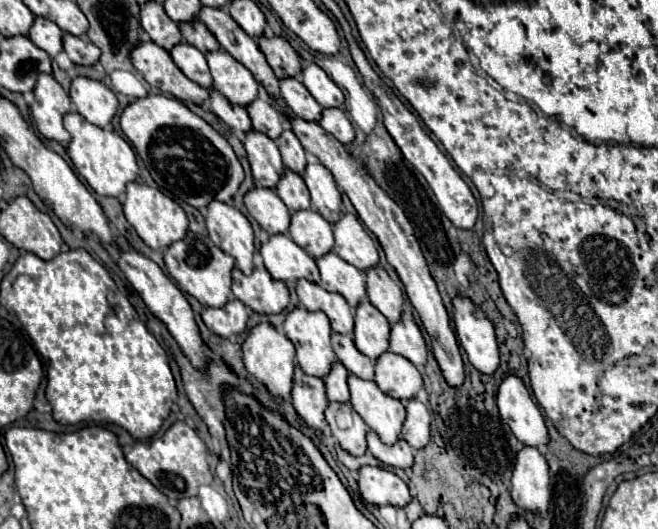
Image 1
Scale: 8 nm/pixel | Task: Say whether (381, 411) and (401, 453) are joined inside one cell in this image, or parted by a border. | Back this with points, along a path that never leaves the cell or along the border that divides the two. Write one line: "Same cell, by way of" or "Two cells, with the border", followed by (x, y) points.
Two cells, with the border (369, 430), (372, 430), (374, 433), (376, 433), (376, 435), (380, 438), (380, 441), (384, 442), (384, 445), (395, 445), (401, 438)

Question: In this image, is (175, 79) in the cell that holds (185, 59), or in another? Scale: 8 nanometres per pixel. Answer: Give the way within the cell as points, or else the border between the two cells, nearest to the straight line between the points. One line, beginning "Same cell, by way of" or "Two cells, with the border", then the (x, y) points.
Two cells, with the border (170, 52), (172, 61), (188, 79), (198, 83), (200, 87), (209, 89)

